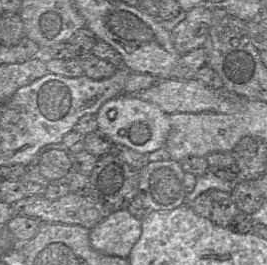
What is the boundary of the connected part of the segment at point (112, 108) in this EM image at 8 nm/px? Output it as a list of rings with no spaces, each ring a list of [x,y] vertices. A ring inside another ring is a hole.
[[[122,93],[106,101],[96,114],[98,129],[115,145],[124,145],[136,152],[149,154],[164,147],[170,132],[169,115],[156,104]]]

